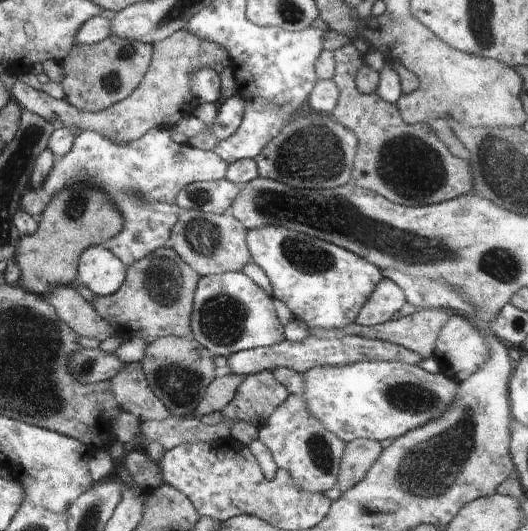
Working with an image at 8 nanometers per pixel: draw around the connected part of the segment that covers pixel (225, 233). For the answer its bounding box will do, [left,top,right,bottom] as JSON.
[169,210,251,276]

